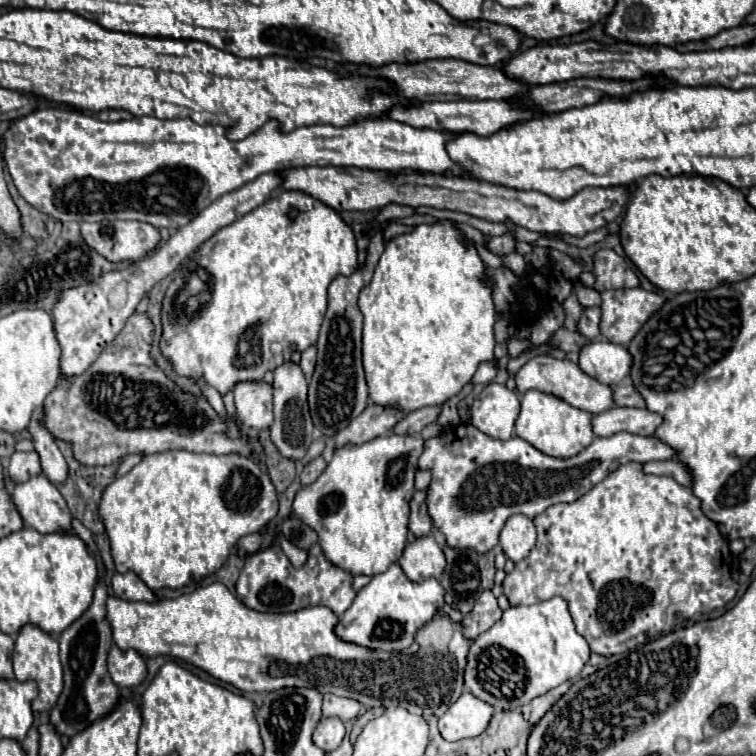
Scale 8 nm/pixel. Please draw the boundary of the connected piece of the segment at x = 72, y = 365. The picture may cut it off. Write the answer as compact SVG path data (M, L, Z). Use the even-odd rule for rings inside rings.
M276 172L258 176L250 184L244 184L242 188L214 200L214 204L204 208L194 220L190 220L190 224L186 224L184 228L178 228L178 232L166 244L162 244L150 258L134 262L126 270L102 274L92 284L84 284L84 286L62 292L58 304L52 310L54 332L62 348L60 374L66 378L72 378L82 374L86 368L90 368L90 364L94 364L94 360L98 360L102 350L116 338L116 334L122 330L122 326L126 324L126 320L130 318L138 302L156 282L172 274L180 266L180 262L188 254L192 254L196 248L200 248L216 230L232 224L234 220L242 218L244 214L264 204L264 200L272 196L272 192L280 186L280 182L282 180Z

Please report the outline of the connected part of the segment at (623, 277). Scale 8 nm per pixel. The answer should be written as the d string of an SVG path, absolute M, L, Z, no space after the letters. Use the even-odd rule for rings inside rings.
M602 248L594 258L594 274L596 284L594 288L598 292L612 290L612 288L636 288L638 276L634 270L626 264L622 256L618 256L614 250Z

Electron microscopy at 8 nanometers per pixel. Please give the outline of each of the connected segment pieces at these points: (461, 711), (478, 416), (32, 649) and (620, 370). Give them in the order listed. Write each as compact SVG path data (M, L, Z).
M462 692L462 696L438 718L438 730L448 742L474 738L486 730L492 712L490 704L478 700L470 692Z
M490 382L472 404L472 424L490 438L508 440L520 414L518 394L504 384Z
M28 624L20 630L18 638L16 638L16 646L14 646L14 654L12 654L12 664L14 664L14 674L20 682L26 682L26 680L34 680L38 684L38 698L34 700L32 708L36 712L48 712L52 710L52 706L56 704L60 692L62 692L62 686L64 686L64 680L62 680L62 664L60 664L60 658L58 658L58 642L42 632L40 628Z
M592 340L582 346L578 366L590 378L608 386L616 386L630 374L632 356L626 346L614 344L610 340Z

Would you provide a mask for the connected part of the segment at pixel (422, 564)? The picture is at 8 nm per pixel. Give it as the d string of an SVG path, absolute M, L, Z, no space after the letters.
M422 536L412 540L400 558L404 574L412 582L422 582L426 578L440 578L446 566L444 552L432 536Z

